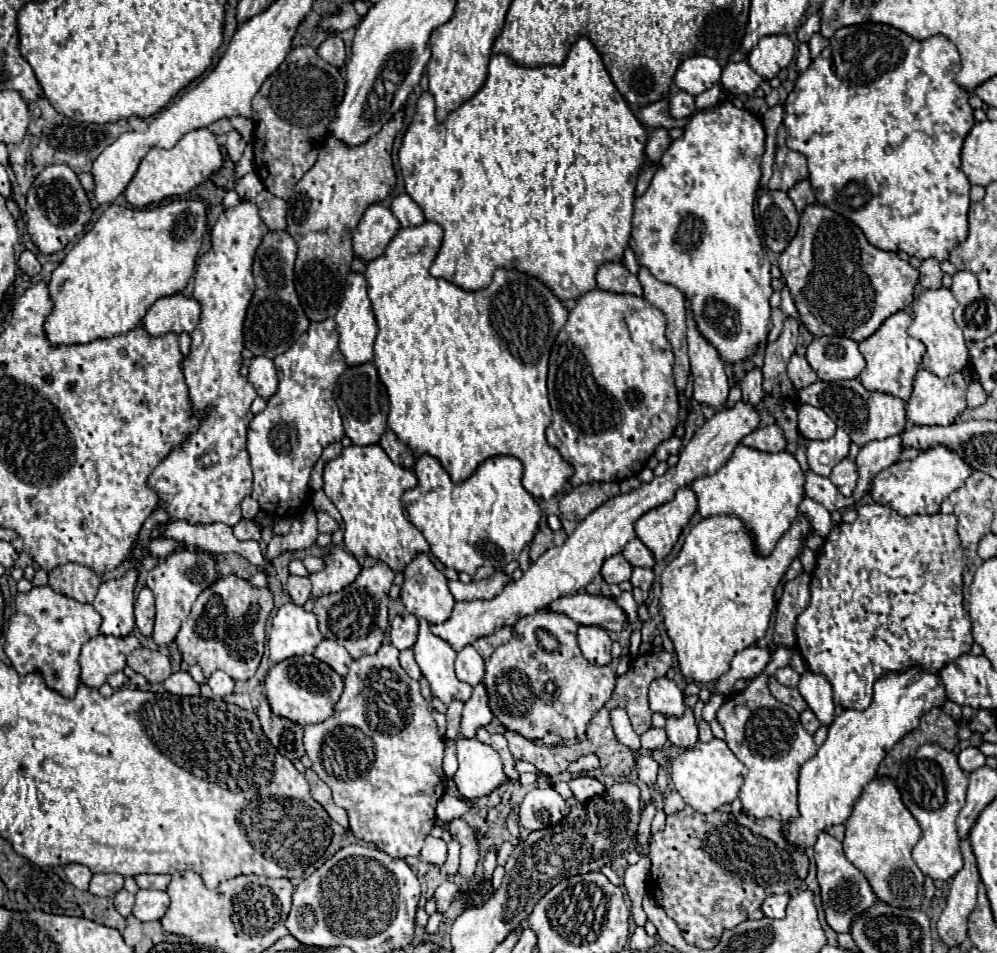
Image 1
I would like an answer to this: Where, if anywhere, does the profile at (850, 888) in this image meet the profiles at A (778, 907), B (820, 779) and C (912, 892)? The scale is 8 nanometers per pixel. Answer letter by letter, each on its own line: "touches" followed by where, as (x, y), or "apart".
A: apart
B: touches (817, 837)
C: touches (859, 871)

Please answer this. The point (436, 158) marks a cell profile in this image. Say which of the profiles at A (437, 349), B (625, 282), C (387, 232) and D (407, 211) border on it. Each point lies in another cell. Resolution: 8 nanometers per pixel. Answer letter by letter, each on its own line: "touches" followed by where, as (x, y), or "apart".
A: touches (492, 274)
B: touches (601, 266)
C: apart
D: touches (416, 203)

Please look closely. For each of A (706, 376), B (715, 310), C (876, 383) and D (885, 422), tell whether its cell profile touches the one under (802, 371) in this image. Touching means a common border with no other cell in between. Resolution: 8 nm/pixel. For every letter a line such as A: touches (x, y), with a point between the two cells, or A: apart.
A: apart
B: apart
C: apart
D: touches (808, 386)

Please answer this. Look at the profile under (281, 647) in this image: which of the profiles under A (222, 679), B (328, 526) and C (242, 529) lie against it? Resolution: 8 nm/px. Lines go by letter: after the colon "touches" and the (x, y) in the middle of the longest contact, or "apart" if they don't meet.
A: apart
B: apart
C: apart

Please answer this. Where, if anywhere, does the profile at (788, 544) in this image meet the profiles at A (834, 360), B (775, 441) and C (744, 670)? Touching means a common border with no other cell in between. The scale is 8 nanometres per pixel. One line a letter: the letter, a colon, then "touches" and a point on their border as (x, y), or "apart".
A: apart
B: apart
C: touches (734, 654)

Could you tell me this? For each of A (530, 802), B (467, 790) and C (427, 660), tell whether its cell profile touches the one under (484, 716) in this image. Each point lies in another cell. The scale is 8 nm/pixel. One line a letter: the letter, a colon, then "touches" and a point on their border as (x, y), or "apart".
A: apart
B: touches (467, 738)
C: touches (469, 697)

